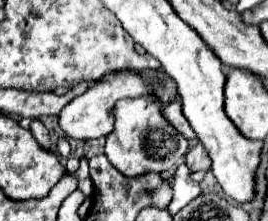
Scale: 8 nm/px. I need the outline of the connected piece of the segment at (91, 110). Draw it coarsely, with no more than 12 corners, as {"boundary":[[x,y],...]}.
{"boundary":[[135,71],[107,73],[59,113],[69,139],[107,137],[119,99],[155,95]]}

